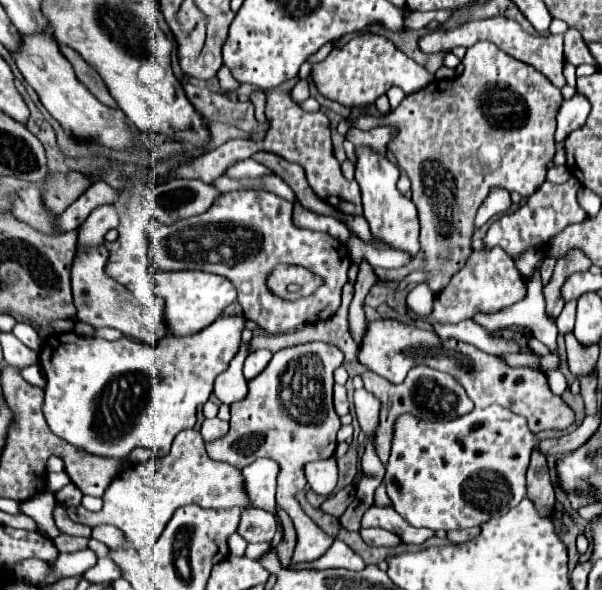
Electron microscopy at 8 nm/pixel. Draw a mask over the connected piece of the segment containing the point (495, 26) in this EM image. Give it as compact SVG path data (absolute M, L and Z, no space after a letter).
M490 17L490 19L482 19L482 21L470 21L464 23L458 29L452 31L434 31L426 37L422 37L420 49L426 53L436 53L436 51L452 51L458 45L470 47L478 41L492 41L498 49L502 49L504 53L508 53L510 57L516 57L518 61L530 63L534 65L540 73L544 73L556 87L564 87L564 75L562 75L562 65L564 65L564 53L562 53L562 35L528 35L520 29L520 25L512 19L506 17Z

